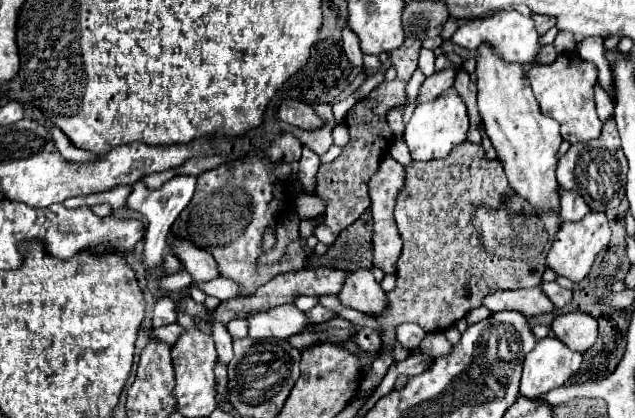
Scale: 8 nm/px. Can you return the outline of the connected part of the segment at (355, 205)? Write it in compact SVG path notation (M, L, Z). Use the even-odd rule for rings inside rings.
M408 38L408 40L404 40L404 44L398 50L394 50L390 54L392 64L398 68L398 76L392 82L382 82L364 100L360 100L356 106L352 106L348 110L346 124L348 124L348 130L350 130L350 142L342 148L340 158L336 158L334 162L328 162L328 164L320 164L320 168L318 168L314 194L318 198L322 198L324 202L334 202L334 204L330 204L330 212L326 216L334 216L332 220L336 220L336 222L344 222L344 214L346 214L346 224L352 224L370 206L368 180L378 170L380 160L382 160L384 152L388 150L388 146L392 144L392 138L394 138L394 132L386 124L386 110L406 102L406 84L408 84L412 72L418 68L420 46L422 44L418 40Z

